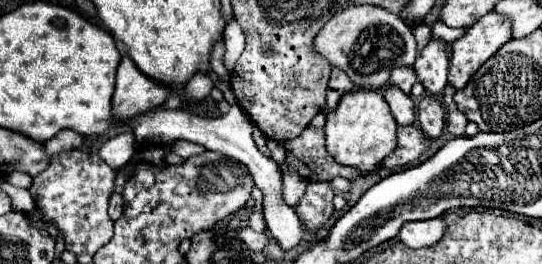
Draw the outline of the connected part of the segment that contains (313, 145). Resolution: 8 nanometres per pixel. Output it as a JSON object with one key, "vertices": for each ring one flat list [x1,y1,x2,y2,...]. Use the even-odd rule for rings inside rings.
{"vertices":[[308,126,298,138,284,142,284,148,286,168,312,182,330,182,336,176,356,180,362,176,356,168,342,166,330,158,324,146,324,130,318,130,314,126]]}

